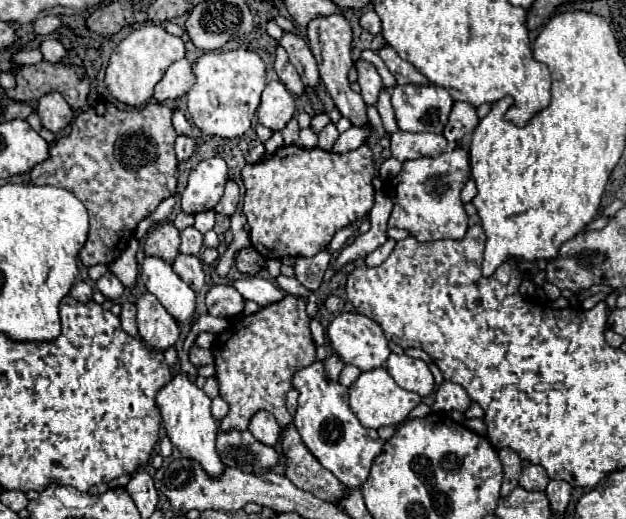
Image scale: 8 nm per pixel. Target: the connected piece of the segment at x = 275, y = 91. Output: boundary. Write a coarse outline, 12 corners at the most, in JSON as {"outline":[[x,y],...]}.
{"outline":[[268,82],[258,122],[274,130],[264,144],[274,154],[284,144],[280,130],[296,104],[282,82]]}

